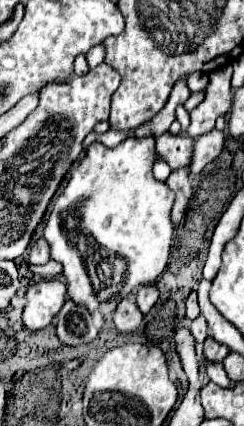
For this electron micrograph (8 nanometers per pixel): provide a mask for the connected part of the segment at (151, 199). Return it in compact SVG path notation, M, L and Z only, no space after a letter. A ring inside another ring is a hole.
M156 136L146 138L126 138L116 148L106 148L102 142L92 142L84 158L72 170L66 188L56 196L54 206L44 224L44 238L50 244L50 258L64 266L64 276L68 280L68 296L76 304L84 304L90 312L100 310L104 318L110 318L116 304L124 298L132 298L132 292L140 286L156 282L164 272L170 256L170 244L174 236L174 226L170 222L170 210L174 206L174 192L152 176L154 164L154 142ZM66 212L80 212L80 234L90 234L108 252L122 256L128 262L124 288L112 302L98 304L94 294L86 264L76 250L76 244L66 236Z

